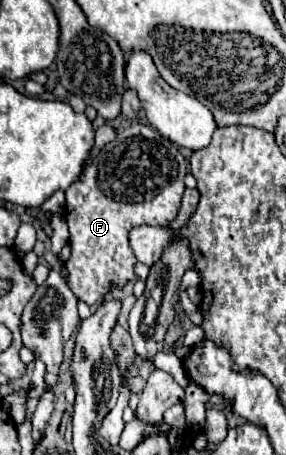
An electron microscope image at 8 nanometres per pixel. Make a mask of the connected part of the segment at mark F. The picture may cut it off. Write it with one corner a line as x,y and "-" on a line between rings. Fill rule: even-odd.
130,124
106,144
92,164
84,170
82,180
66,190
66,220
70,228
72,254
66,260
72,292
86,304
104,300
110,284
126,284
134,276
136,256
128,244
128,230
150,224
166,226
176,218
180,196
184,192
186,160
178,146
160,136
152,126
-
140,200
140,202
122,202

